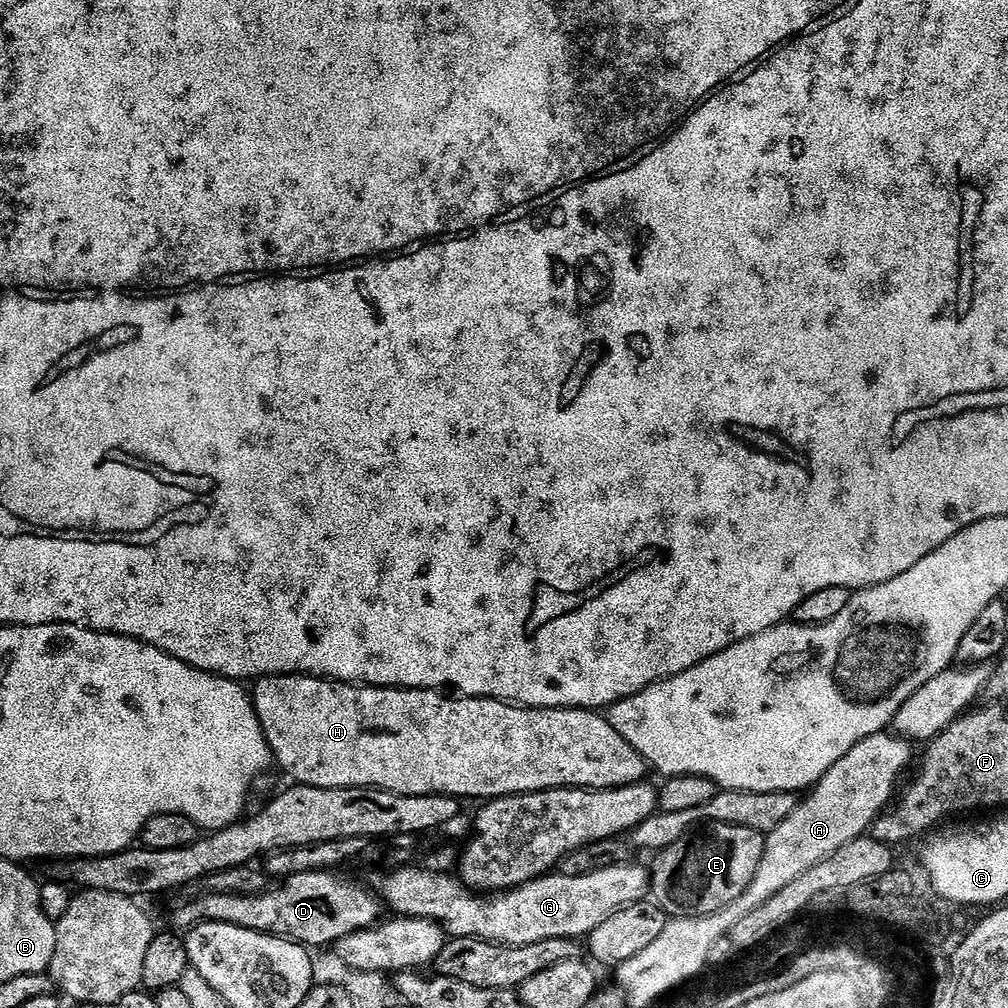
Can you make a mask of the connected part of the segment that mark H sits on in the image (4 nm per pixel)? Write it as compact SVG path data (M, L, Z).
M293 674L290 676L261 676L250 692L258 720L272 747L277 765L281 764L296 784L311 788L381 788L399 796L455 796L487 802L497 796L522 796L526 792L548 792L551 788L621 788L639 784L650 772L650 765L610 726L607 715L586 708L525 708L509 704L507 700L491 698L459 698L447 700L447 695L430 688L370 688L355 684L342 684L319 676Z

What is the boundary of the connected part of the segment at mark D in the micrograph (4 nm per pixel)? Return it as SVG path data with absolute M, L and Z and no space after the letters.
M331 871L294 874L258 894L218 894L208 892L201 900L184 904L172 916L171 927L191 930L201 921L209 924L229 924L246 930L293 940L315 950L323 944L334 946L342 938L358 930L374 928L381 923L382 901L375 892L348 880L339 880Z

